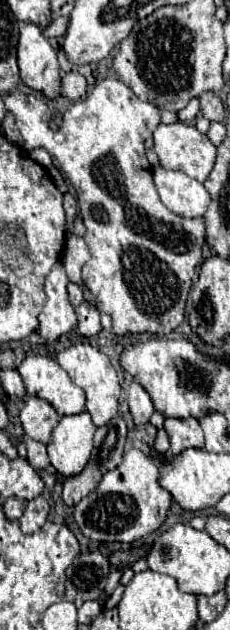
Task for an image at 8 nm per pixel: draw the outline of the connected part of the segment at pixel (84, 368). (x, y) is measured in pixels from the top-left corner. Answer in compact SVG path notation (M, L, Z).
M76 342L64 348L62 352L56 352L54 362L58 362L68 372L68 376L86 392L86 412L92 416L92 422L98 428L106 426L114 416L118 416L120 384L118 384L118 374L106 354L102 354L98 348L92 348L86 342Z

